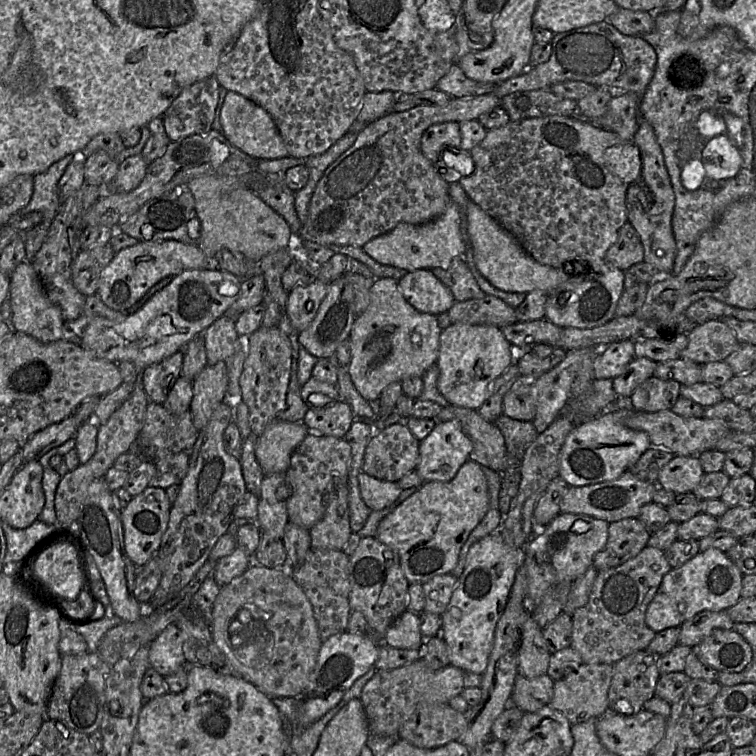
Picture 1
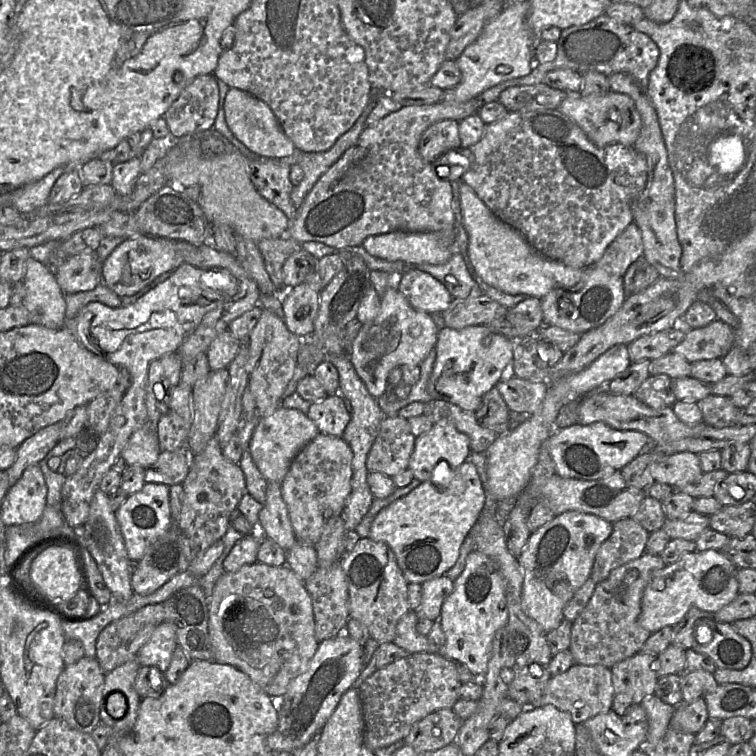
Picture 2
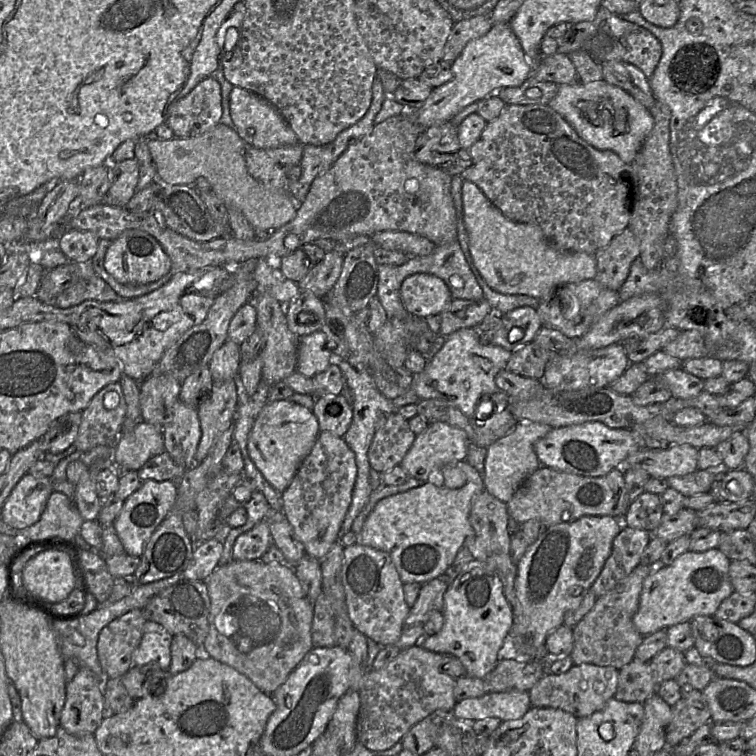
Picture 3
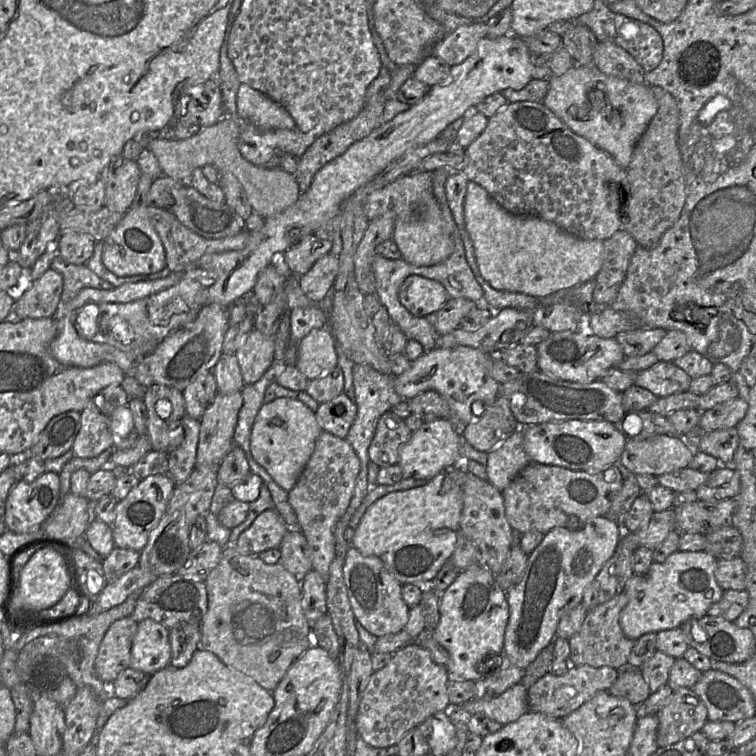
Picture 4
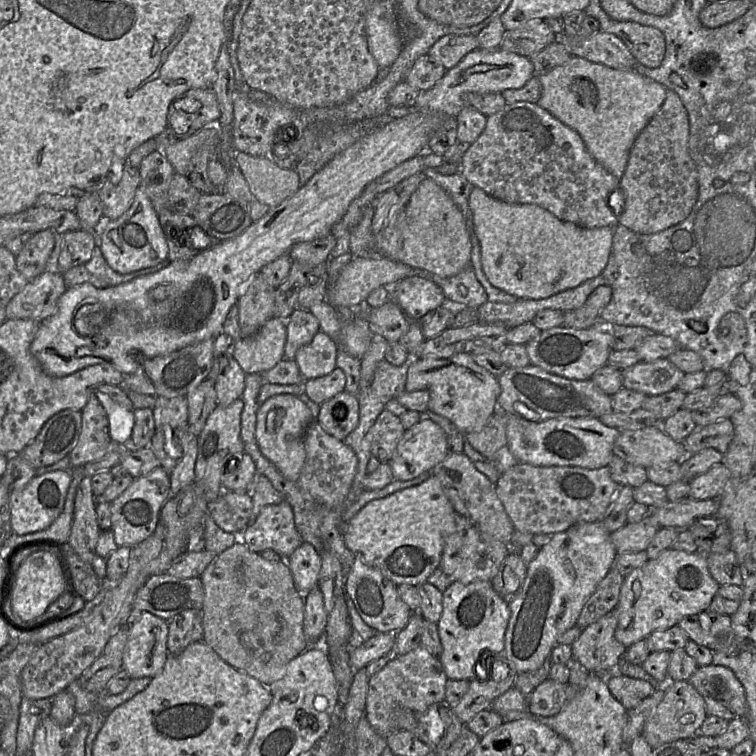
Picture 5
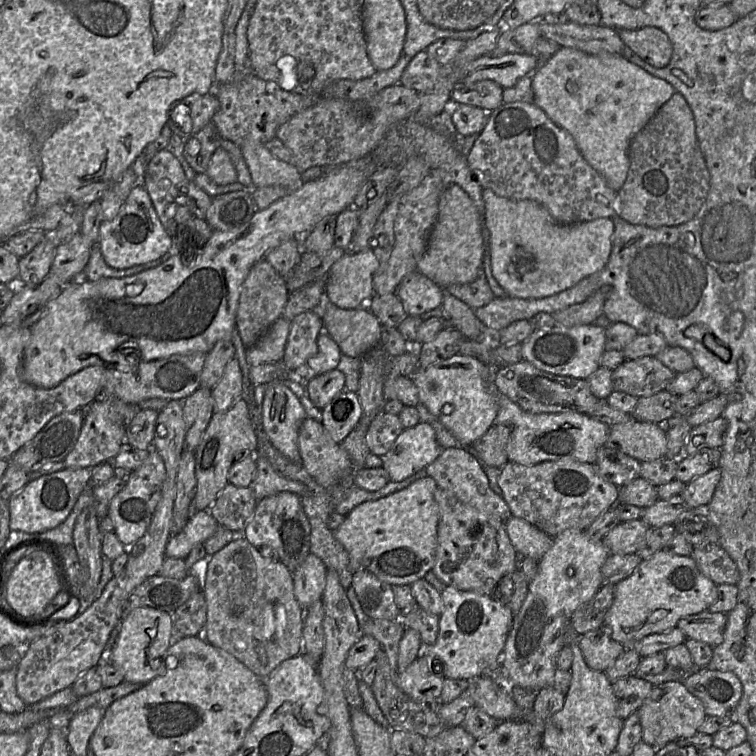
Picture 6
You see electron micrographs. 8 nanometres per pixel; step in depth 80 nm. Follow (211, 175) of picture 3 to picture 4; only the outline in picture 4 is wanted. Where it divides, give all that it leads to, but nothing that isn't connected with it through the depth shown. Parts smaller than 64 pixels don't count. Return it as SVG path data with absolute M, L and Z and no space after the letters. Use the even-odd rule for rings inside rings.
M222 116L217 123L204 129L192 137L178 140L151 139L147 147L157 158L163 176L170 177L178 182L187 182L194 169L205 165L213 165L220 175L233 174L240 182L252 211L261 215L264 219L282 212L294 204L300 191L294 174L284 171L280 166L266 168L256 166L247 161L238 148L239 127L229 117Z

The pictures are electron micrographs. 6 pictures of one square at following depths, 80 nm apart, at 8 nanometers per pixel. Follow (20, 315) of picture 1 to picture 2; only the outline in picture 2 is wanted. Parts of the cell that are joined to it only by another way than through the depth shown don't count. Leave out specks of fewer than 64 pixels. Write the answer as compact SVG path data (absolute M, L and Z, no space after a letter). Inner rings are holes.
M29 257L23 278L26 295L22 305L30 316L30 324L60 329L66 322L65 294L59 287L53 271Z

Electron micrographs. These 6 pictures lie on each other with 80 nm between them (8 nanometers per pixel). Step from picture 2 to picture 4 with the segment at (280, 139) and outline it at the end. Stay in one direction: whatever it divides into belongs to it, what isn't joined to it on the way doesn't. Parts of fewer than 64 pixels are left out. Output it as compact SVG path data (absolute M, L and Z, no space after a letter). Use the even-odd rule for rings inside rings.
M241 83L237 90L236 109L240 118L263 131L296 129L295 121L282 105L246 84Z

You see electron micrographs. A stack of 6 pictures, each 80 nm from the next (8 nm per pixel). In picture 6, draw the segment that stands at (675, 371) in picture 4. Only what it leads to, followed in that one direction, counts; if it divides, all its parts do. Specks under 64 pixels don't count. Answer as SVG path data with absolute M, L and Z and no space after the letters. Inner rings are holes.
M655 357L626 360L611 372L613 389L637 398L666 390L676 376Z

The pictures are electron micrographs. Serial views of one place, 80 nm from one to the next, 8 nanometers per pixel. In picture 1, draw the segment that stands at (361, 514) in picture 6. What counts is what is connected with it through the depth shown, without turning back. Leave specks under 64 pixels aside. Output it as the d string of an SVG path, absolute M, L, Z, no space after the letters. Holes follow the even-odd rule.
M469 458L452 480L424 482L414 494L379 522L376 538L397 551L401 568L409 583L423 585L435 576L451 573L457 565L462 546L488 509L489 492L485 474L482 467Z

